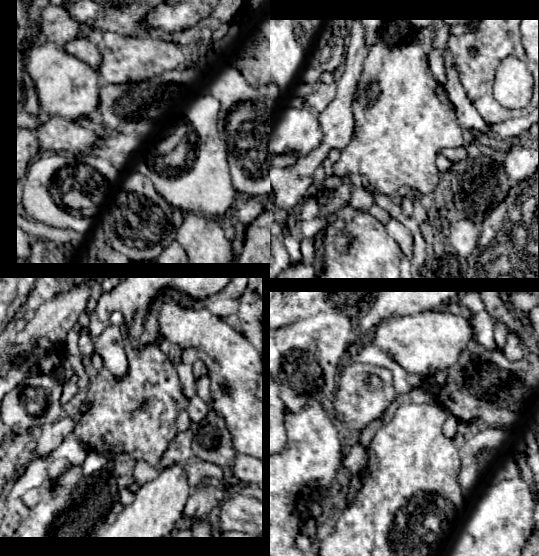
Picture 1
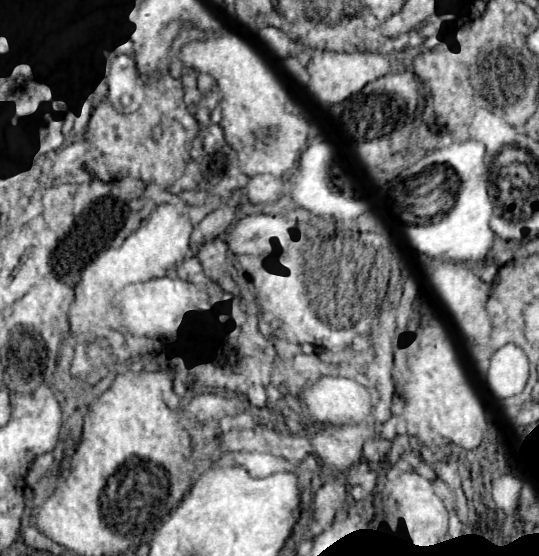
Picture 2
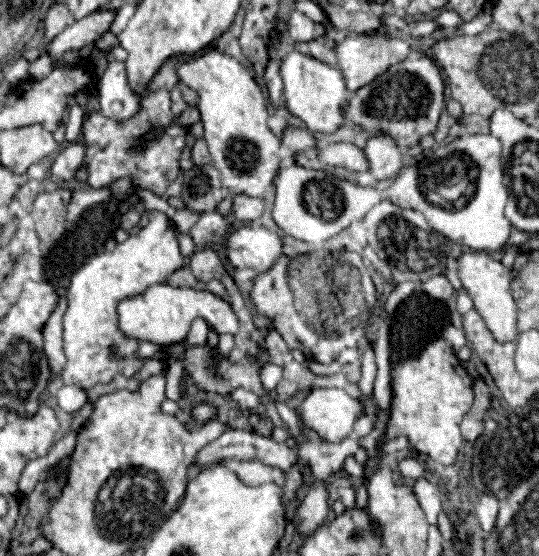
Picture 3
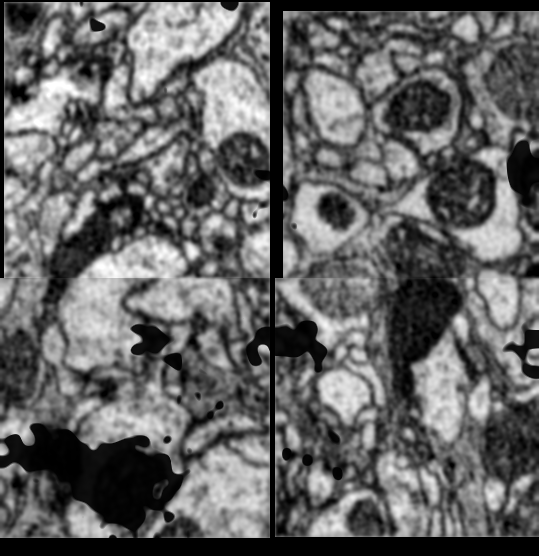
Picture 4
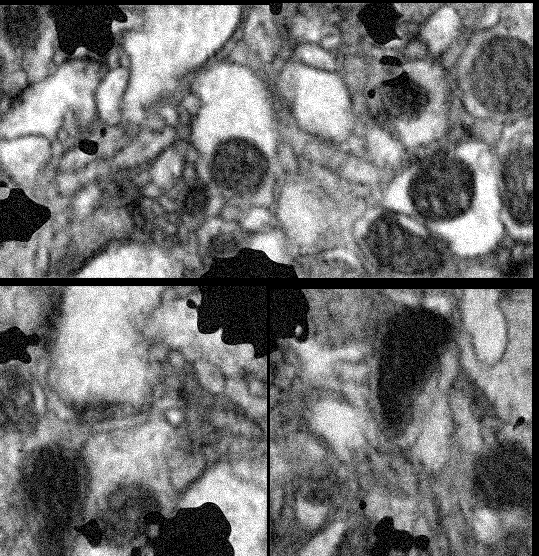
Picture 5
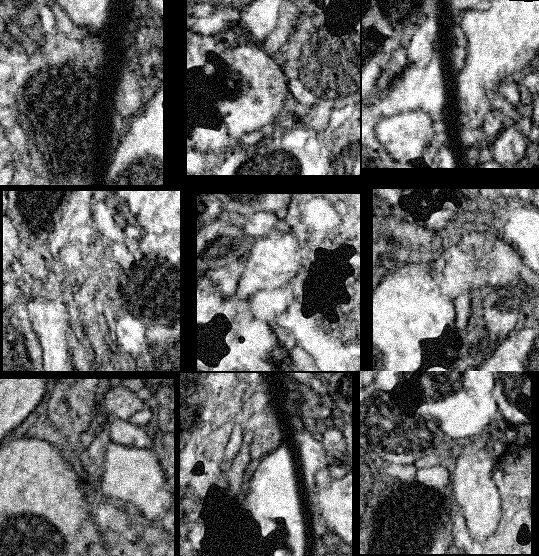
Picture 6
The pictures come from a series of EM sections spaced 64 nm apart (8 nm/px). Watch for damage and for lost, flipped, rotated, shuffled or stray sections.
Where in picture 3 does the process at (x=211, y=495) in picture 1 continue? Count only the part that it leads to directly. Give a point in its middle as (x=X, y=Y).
(x=212, y=227)

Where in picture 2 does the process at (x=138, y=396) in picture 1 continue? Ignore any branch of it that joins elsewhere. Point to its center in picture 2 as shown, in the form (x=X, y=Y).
(x=152, y=143)

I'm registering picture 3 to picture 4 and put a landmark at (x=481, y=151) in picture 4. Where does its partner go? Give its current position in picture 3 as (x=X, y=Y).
(x=468, y=141)

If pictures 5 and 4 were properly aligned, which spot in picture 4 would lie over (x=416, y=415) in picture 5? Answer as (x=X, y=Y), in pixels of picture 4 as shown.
(x=428, y=384)

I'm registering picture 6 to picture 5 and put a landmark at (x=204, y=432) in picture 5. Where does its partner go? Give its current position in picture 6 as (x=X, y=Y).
(x=154, y=54)

